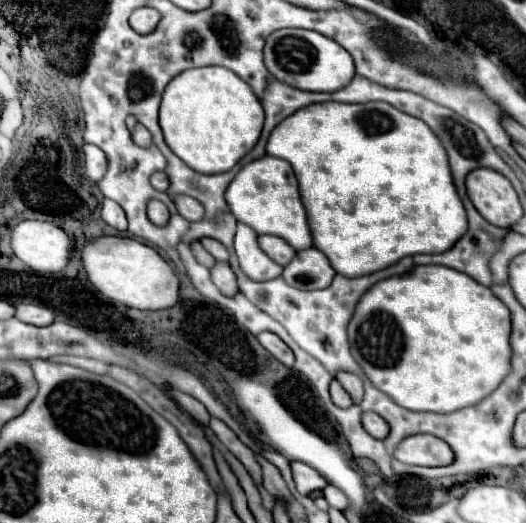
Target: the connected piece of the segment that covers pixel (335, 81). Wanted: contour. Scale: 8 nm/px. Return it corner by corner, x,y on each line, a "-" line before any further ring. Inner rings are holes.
282,28
272,32
264,44
264,64
278,82
308,92
340,90
354,76
352,56
338,42
314,30

